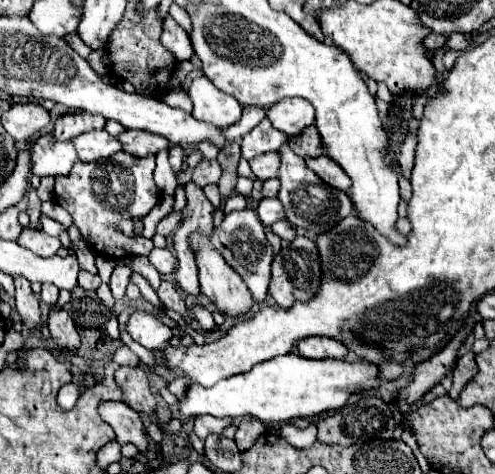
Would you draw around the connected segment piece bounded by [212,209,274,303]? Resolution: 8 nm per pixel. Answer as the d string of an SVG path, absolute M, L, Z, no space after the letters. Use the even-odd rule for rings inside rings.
M242 209L242 211L226 213L220 227L216 227L212 231L212 241L214 241L214 249L218 249L218 253L222 253L226 263L244 279L254 301L264 303L268 297L270 263L274 259L274 251L272 251L272 245L268 243L266 235L264 235L264 227L262 227L256 211L254 209ZM264 247L266 247L266 255L264 255Z

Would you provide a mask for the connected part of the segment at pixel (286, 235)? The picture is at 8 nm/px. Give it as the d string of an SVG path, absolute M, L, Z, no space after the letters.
M284 219L284 221L276 221L274 225L272 225L272 231L274 233L278 233L284 241L294 241L294 237L296 237L296 231L294 231L294 227Z

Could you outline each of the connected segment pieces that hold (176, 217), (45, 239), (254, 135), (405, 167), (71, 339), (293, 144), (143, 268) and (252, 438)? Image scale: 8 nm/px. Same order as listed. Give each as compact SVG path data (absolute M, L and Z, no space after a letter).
M172 212L166 217L164 217L157 225L156 234L162 235L164 237L172 233L176 227L181 222L182 213Z
M24 229L22 235L18 237L18 245L30 249L40 257L52 257L62 247L58 237L50 237L44 231L34 231L34 229Z
M268 119L260 121L250 133L246 133L242 137L242 157L244 159L252 159L256 155L262 153L270 153L270 151L278 151L280 145L288 139L288 135L284 135L282 131L274 129L270 125Z
M408 133L408 139L404 141L404 145L398 147L398 163L400 163L400 169L402 169L402 175L406 179L410 179L410 173L412 173L412 167L414 167L414 153L416 153L416 133Z
M50 309L48 315L48 327L50 327L50 335L52 341L68 351L76 351L80 347L80 335L76 331L76 325L72 321L72 317L64 311L64 309Z
M314 125L306 127L302 133L298 133L296 137L290 139L290 149L300 155L300 157L320 157L322 155L322 143L320 143L320 135L318 129Z
M130 256L126 258L126 264L132 268L132 271L138 271L140 275L144 275L154 289L158 289L158 285L160 285L160 273L150 265L148 257Z
M256 419L244 421L244 423L240 423L234 441L236 441L236 445L238 445L240 451L246 451L246 449L250 449L250 447L256 443L256 439L258 439L264 431L266 431L264 423L258 423Z

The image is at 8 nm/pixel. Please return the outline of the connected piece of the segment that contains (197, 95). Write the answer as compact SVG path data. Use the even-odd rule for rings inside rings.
M198 77L192 81L188 95L194 103L194 119L212 123L220 129L230 127L242 115L242 105L232 97L214 87L214 83L206 77Z

